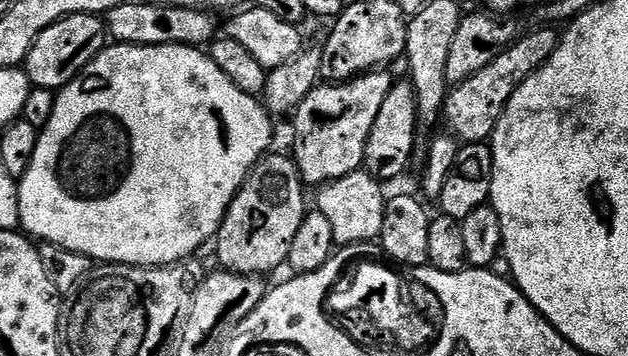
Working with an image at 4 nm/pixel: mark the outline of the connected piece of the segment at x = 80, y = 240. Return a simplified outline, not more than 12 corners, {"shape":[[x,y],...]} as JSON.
{"shape":[[109,43],[56,92],[20,228],[162,268],[269,155],[191,44]]}

